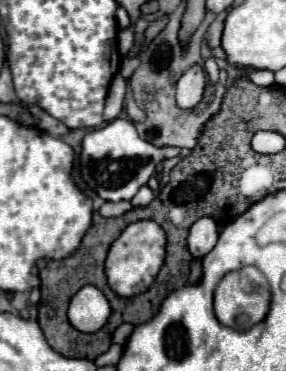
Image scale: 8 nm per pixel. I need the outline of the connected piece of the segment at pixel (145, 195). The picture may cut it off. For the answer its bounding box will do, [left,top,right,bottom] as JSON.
[132,185,154,206]

